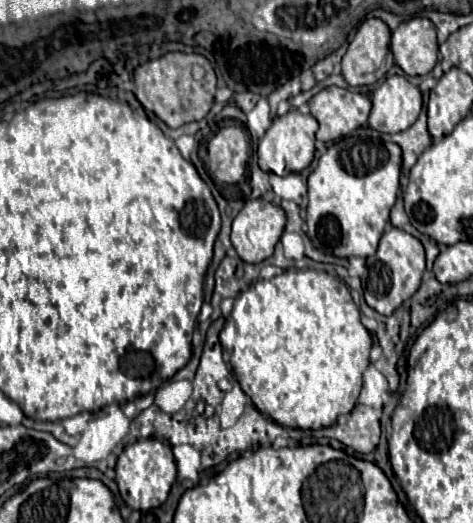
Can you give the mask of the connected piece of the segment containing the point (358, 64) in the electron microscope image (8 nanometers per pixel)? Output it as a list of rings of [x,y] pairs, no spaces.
[[[366,18],[342,58],[342,76],[350,86],[378,82],[392,66],[391,30],[380,18]]]

